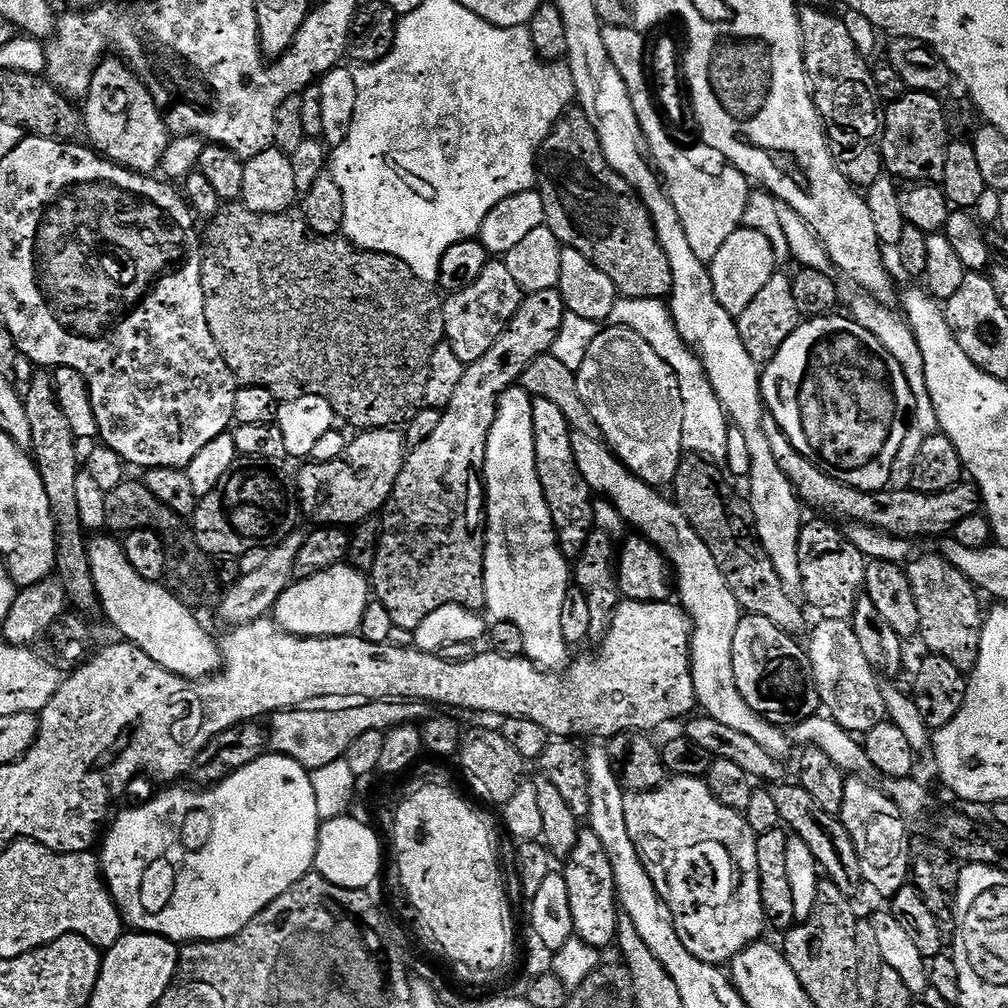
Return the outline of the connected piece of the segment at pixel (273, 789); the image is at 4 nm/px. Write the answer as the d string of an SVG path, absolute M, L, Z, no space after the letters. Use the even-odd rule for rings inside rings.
M265 754L254 762L250 762L250 766L230 774L219 784L205 787L203 790L197 790L195 787L192 787L193 789L176 787L180 786L165 787L153 800L148 800L145 804L138 805L137 808L128 808L121 816L119 813L109 823L98 848L98 859L100 870L104 873L104 882L108 885L112 901L116 903L116 908L124 917L124 923L129 929L137 932L153 932L166 937L167 940L177 942L225 940L238 934L258 913L266 910L270 902L286 894L290 886L294 886L302 877L313 871L316 863L316 843L322 821L318 814L318 802L314 802L314 786L309 769L294 762L290 757Z

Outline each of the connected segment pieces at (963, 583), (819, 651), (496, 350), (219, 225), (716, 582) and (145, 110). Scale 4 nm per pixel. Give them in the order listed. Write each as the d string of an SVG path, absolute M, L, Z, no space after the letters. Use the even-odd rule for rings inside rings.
M939 551L928 552L914 560L907 565L906 571L918 610L919 639L924 640L931 655L946 658L954 662L960 672L971 674L978 662L986 615L985 609L980 609L981 593L969 582L966 574L962 574L962 570L955 568Z
M823 618L817 621L806 651L820 703L836 724L855 736L863 736L887 721L888 711L880 688L881 677L870 666L858 642L858 634L854 634L849 621Z
M559 288L527 293L521 299L514 318L506 326L506 330L498 338L498 342L494 342L494 346L490 346L490 350L486 350L486 354L482 354L482 358L478 358L478 362L465 367L462 374L462 382L458 382L458 390L454 390L454 398L450 398L448 405L442 409L441 421L435 427L434 434L430 435L430 438L426 442L422 442L420 446L411 449L407 453L393 492L390 494L387 504L382 509L382 527L377 546L377 556L374 558L374 566L370 573L371 591L374 593L375 599L380 600L382 606L386 606L386 611L390 613L390 618L392 619L393 629L400 630L400 628L405 628L405 630L411 630L416 628L418 622L422 622L422 618L426 618L426 614L434 614L434 610L438 610L438 606L450 606L453 604L454 606L468 608L472 612L480 612L485 607L484 534L486 531L486 493L482 473L484 471L488 435L494 426L494 418L496 417L498 402L502 398L502 394L506 394L506 390L513 387L519 381L521 374L526 370L526 366L530 366L530 362L534 362L534 358L546 356L551 353L554 346L554 338L558 338L558 330L562 330L562 318L567 312L568 308L564 304L564 299Z
M232 202L221 207L215 221L207 225L206 259L202 278L206 322L210 326L210 334L214 334L221 354L236 377L237 385L262 386L274 393L281 402L297 400L303 396L321 396L330 402L333 413L339 419L341 416L342 419L349 420L356 430L395 429L397 426L406 425L424 404L426 382L430 378L430 358L434 358L434 350L446 340L444 300L441 293L433 285L417 278L406 262L388 253L364 251L344 238L318 234L299 215L292 215L279 212L251 212L243 203Z
M573 432L571 449L581 481L595 493L609 499L629 527L634 526L637 533L647 537L664 553L675 572L679 603L692 619L691 664L697 705L705 715L753 738L769 754L782 760L792 750L787 733L752 710L738 690L734 677L733 646L742 609L730 590L717 559L710 553L710 548L694 530L679 505L671 499L666 500L661 491L637 478L601 439Z
M110 56L101 61L92 75L84 103L84 130L86 136L88 132L89 145L101 156L139 175L153 175L161 167L171 133L147 83L123 59Z

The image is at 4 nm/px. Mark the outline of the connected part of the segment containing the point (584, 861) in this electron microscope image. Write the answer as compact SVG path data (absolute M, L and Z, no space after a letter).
M591 830L581 831L573 852L567 856L562 875L565 878L569 895L570 913L573 914L575 939L597 950L605 950L617 943L620 930L621 913L618 911L614 870L610 858Z

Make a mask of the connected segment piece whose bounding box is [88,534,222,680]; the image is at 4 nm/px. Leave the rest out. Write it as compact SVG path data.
M93 535L88 542L88 561L99 607L102 612L104 608L105 618L124 635L121 637L127 643L150 654L158 666L187 680L200 680L221 671L219 643L215 639L212 641L211 634L200 625L196 617L199 615L183 604L175 591L164 589L163 583L142 578L142 574L130 566L123 543L115 535Z

